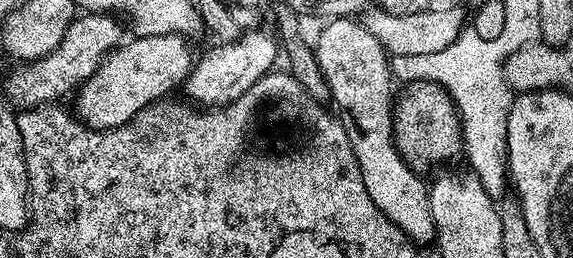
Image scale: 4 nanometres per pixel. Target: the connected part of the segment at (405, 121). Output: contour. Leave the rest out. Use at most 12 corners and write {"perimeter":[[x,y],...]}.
{"perimeter":[[430,80],[399,90],[392,134],[410,168],[465,152],[460,113]]}

